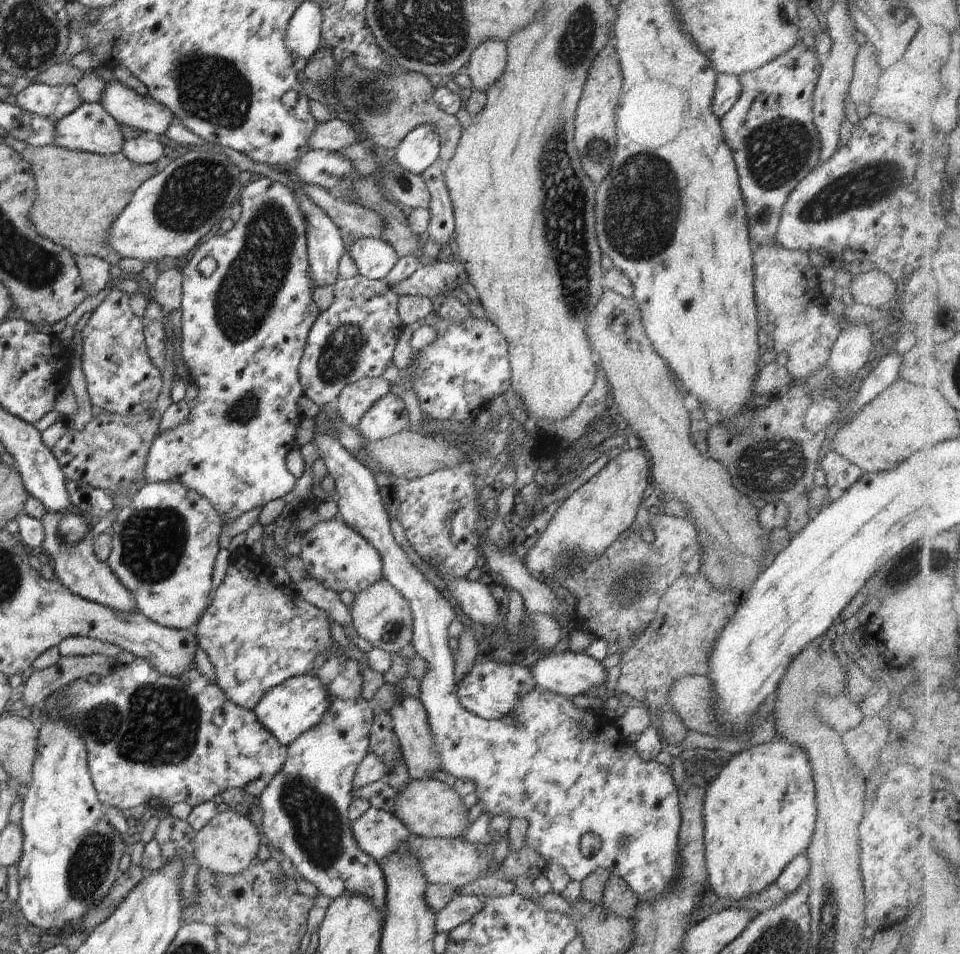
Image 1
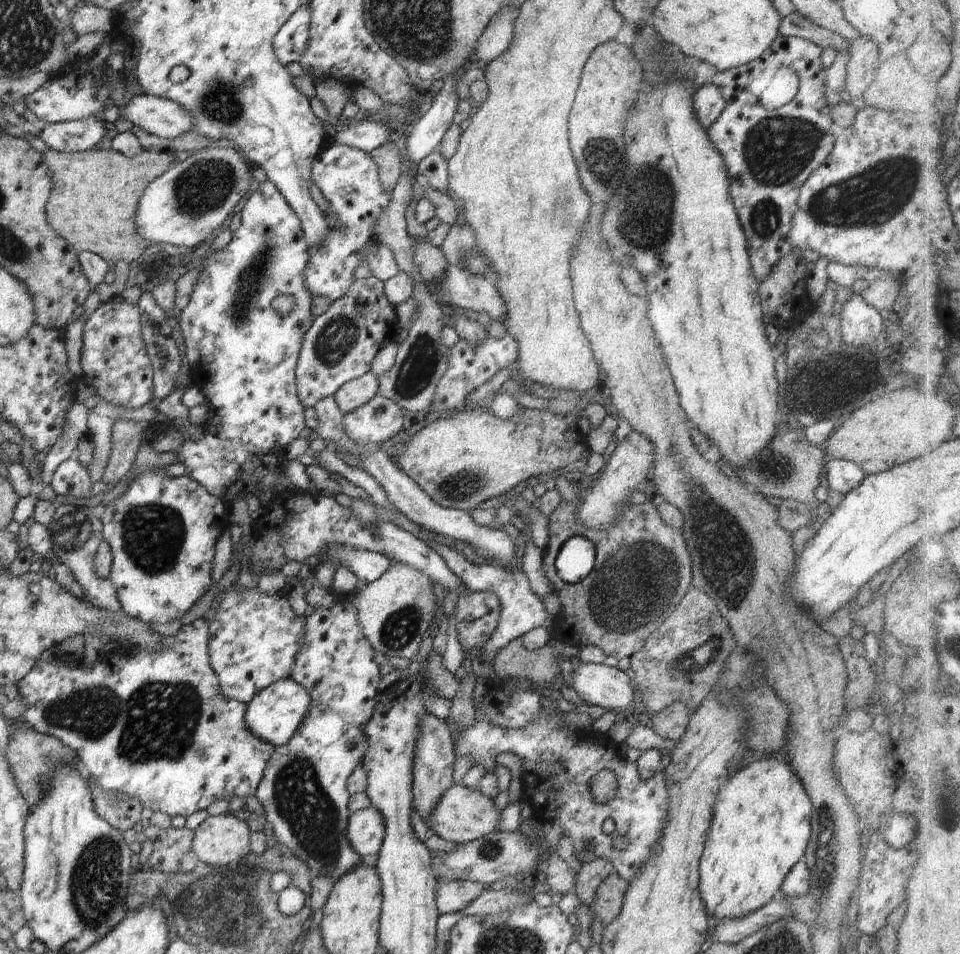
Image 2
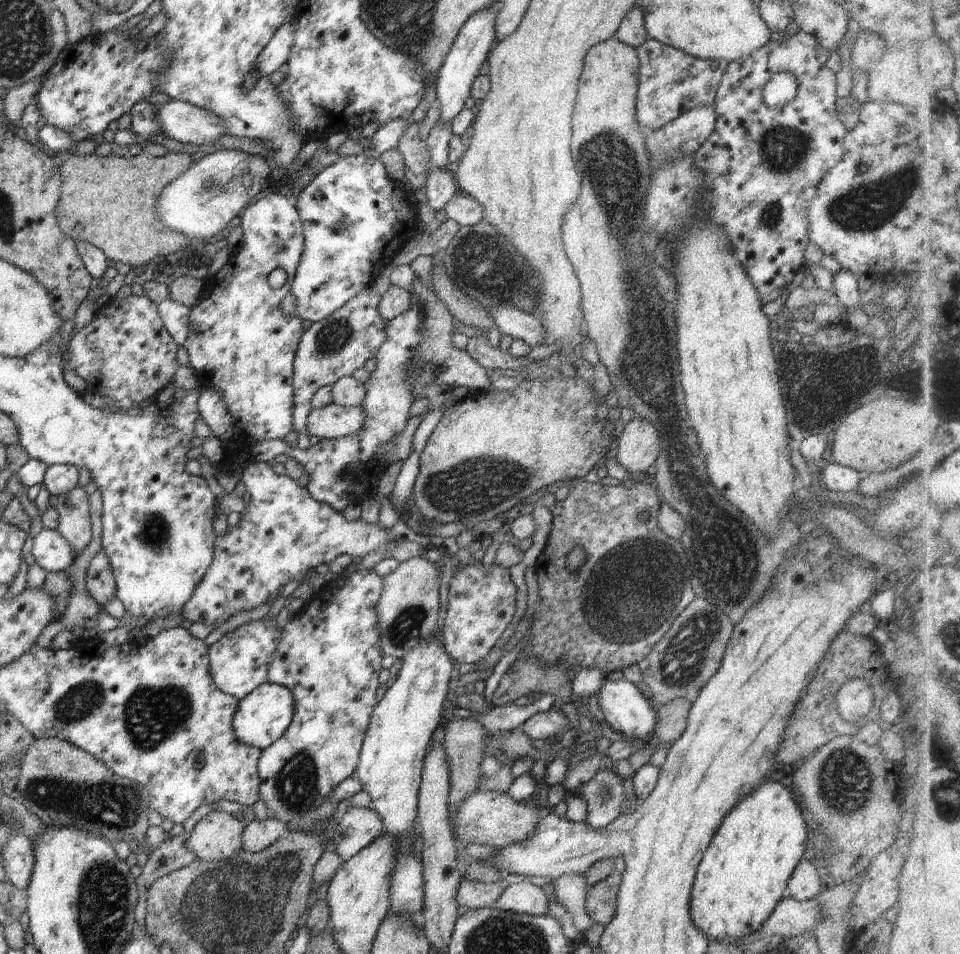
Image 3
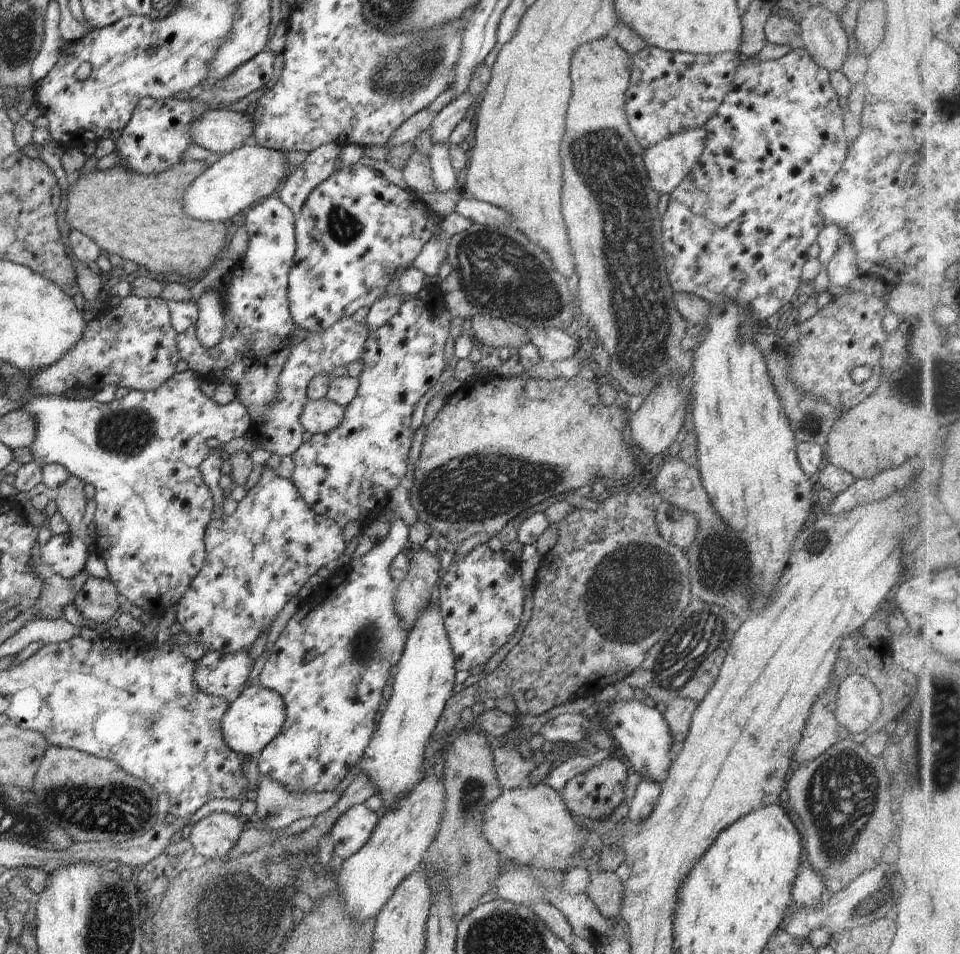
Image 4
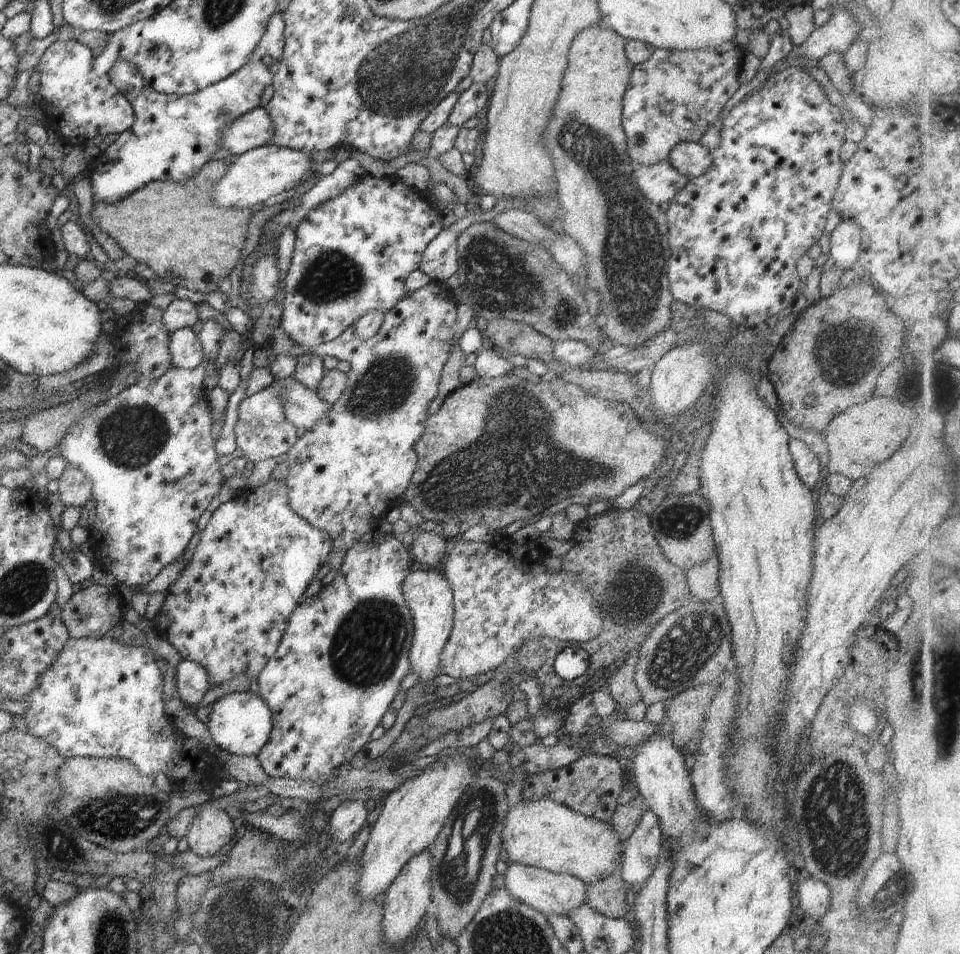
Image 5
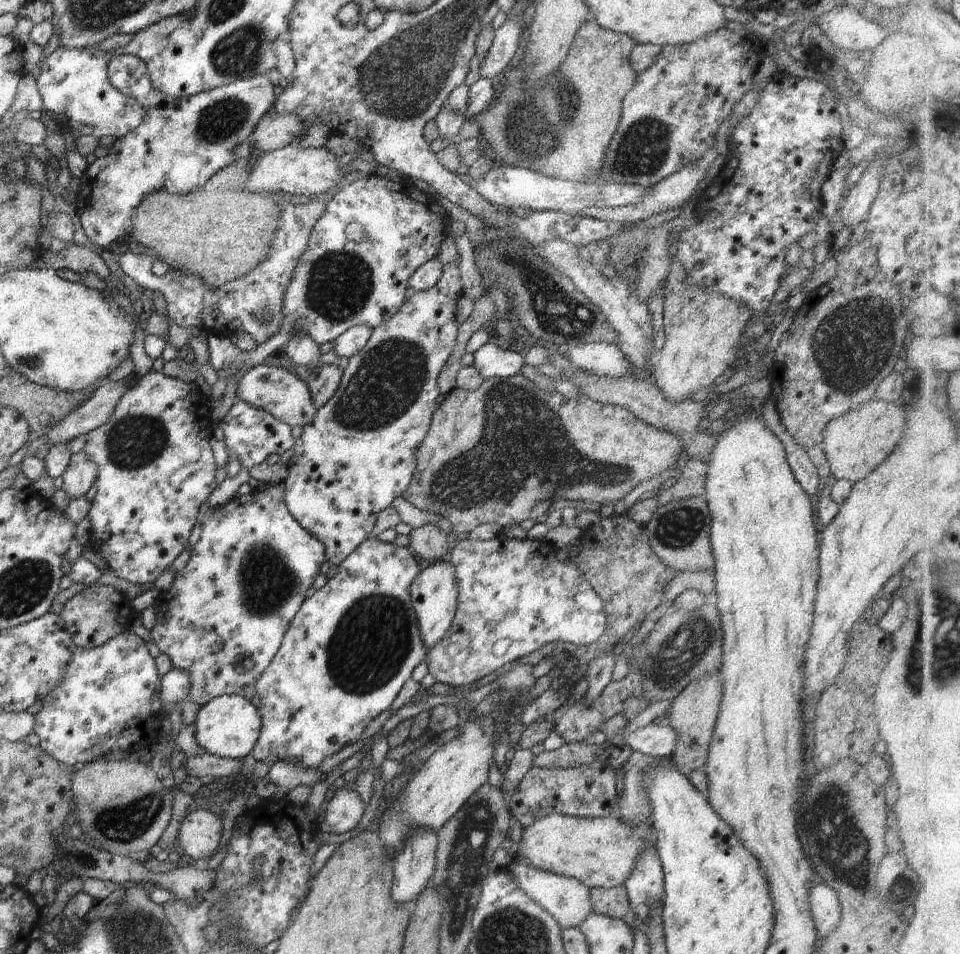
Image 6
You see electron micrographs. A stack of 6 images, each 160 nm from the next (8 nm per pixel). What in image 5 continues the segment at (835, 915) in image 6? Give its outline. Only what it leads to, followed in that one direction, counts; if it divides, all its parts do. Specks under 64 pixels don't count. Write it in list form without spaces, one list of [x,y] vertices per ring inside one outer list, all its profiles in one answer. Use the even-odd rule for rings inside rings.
[[[815,878],[795,882],[794,899],[796,908],[816,921],[821,920],[831,908],[831,890],[825,882]]]

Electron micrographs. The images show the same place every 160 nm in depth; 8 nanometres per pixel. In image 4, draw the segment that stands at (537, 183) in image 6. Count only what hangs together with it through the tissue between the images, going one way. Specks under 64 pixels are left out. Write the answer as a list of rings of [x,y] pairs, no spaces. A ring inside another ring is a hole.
[[[696,127],[680,131],[674,136],[665,138],[662,142],[646,148],[643,163],[651,181],[651,187],[660,195],[670,194],[688,176],[704,150],[705,142],[706,131],[703,127]]]

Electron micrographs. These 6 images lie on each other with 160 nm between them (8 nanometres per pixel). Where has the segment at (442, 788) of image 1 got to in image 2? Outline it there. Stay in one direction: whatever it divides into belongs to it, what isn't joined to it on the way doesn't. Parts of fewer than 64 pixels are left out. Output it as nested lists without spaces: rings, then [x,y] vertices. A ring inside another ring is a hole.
[[[452,785],[444,795],[441,796],[437,808],[429,817],[429,834],[436,834],[444,840],[465,845],[469,842],[486,837],[487,834],[495,833],[499,830],[501,820],[501,810],[496,806],[493,798],[468,788],[464,785]]]

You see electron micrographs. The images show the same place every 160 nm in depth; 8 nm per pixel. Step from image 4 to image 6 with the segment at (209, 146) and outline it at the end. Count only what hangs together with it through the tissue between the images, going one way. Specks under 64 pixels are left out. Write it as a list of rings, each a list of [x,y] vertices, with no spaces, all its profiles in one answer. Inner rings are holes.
[[[266,113],[256,125],[253,133],[249,136],[247,141],[252,142],[254,151],[264,151],[269,153],[276,149],[283,149],[285,146],[296,143],[296,138],[305,130],[303,120],[299,119],[298,115],[294,113]]]

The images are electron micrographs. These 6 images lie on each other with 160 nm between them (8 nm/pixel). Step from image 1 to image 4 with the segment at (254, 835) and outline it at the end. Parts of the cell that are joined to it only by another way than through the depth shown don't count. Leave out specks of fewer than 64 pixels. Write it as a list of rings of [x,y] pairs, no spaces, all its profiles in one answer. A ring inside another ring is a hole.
[[[212,812],[194,824],[189,841],[196,854],[208,860],[224,859],[236,846],[244,829],[245,824],[237,815]]]

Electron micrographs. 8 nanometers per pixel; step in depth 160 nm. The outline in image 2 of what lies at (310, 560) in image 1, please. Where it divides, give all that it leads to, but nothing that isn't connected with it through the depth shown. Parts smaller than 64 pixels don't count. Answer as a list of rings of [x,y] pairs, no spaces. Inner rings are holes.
[[[335,545],[325,551],[321,562],[325,562],[328,556],[338,560],[338,566],[348,566],[349,570],[356,575],[357,580],[366,585],[378,580],[391,565],[391,560],[386,555],[356,550],[342,545]]]

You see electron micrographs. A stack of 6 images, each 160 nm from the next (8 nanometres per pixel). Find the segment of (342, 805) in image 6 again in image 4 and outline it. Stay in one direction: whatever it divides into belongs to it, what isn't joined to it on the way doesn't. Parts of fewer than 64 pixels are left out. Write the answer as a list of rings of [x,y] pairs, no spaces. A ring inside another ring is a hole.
[[[360,804],[338,818],[329,834],[336,861],[347,859],[368,842],[378,824],[378,817],[365,804]]]

